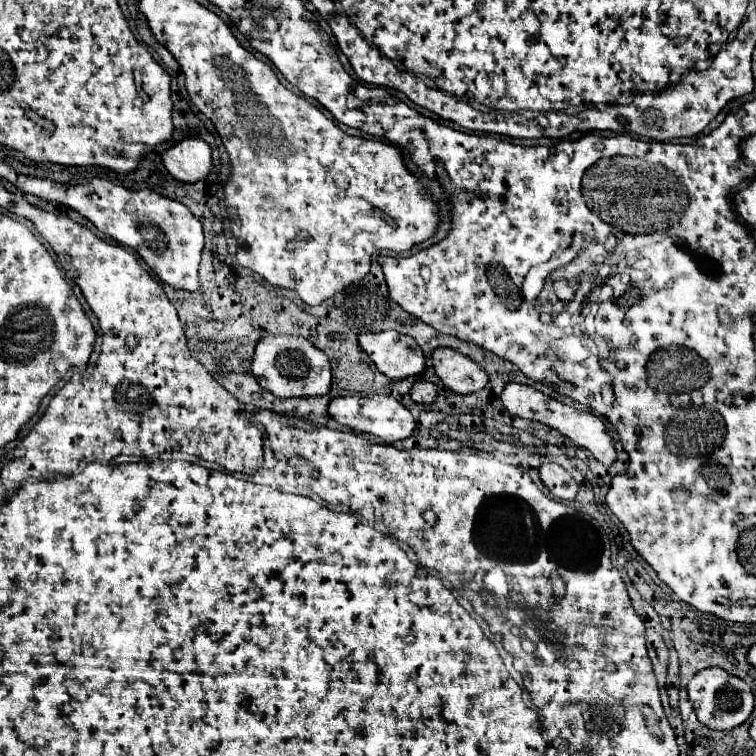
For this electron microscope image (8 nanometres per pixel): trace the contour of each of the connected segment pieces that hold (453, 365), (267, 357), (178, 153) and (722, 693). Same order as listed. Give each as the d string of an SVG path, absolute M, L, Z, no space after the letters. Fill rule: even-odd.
M449 347L435 349L433 369L443 385L455 393L475 393L489 381L489 375L479 363Z
M269 335L257 343L251 373L261 387L271 391L275 397L313 397L327 395L331 389L331 363L327 355L309 343L305 337L293 335Z
M183 139L163 153L163 165L181 183L199 183L211 175L213 151L203 139Z
M707 667L707 669L701 669L699 673L695 673L689 679L687 695L689 695L689 701L693 705L697 719L703 725L707 725L709 729L733 729L737 725L745 723L753 713L753 693L751 693L749 685L743 679L723 671L719 667Z

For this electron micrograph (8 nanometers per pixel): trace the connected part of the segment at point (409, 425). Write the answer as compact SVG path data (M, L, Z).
M335 397L331 403L329 403L329 415L341 423L341 425L347 425L351 427L353 431L357 433L369 433L373 435L375 439L391 445L395 441L403 441L403 439L409 439L417 427L417 421L413 419L413 415L399 403L395 401L393 397L389 397L389 419L387 419L387 409L379 405L379 401L373 401L373 399L355 399L355 397Z

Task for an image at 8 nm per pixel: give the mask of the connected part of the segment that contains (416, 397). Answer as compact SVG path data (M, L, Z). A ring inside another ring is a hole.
M419 379L419 381L411 387L411 399L413 399L415 403L429 405L429 403L435 401L435 397L437 397L437 387L435 387L433 383L429 383L429 381Z

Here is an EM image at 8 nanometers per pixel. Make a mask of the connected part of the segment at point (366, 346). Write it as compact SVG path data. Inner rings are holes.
M383 331L359 335L361 349L371 357L377 369L391 379L419 377L425 371L425 357L413 337Z

